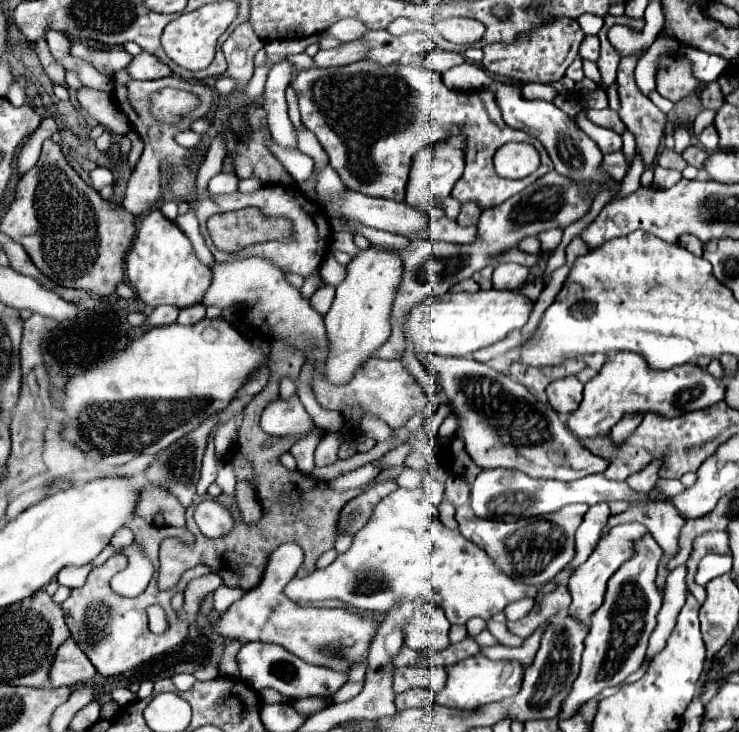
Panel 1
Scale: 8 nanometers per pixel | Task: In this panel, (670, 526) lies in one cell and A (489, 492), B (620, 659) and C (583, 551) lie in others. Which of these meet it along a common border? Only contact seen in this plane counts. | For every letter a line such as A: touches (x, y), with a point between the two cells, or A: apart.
A: touches (642, 502)
B: touches (661, 557)
C: touches (606, 525)

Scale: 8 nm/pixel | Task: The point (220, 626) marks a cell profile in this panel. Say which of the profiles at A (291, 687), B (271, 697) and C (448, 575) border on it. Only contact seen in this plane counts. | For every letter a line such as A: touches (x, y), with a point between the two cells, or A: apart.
A: touches (296, 655)
B: apart
C: touches (285, 591)

